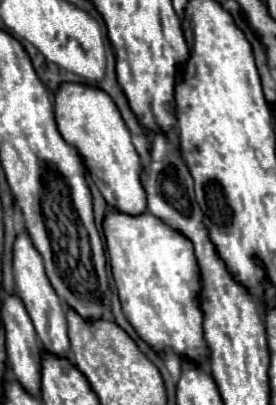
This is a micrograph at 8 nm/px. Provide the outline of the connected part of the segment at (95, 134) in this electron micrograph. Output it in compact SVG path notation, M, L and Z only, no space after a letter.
M62 83L54 95L54 113L58 131L66 143L74 145L94 177L108 207L116 213L146 213L146 191L142 189L142 163L132 145L130 131L120 117L114 101L98 87L80 83Z

